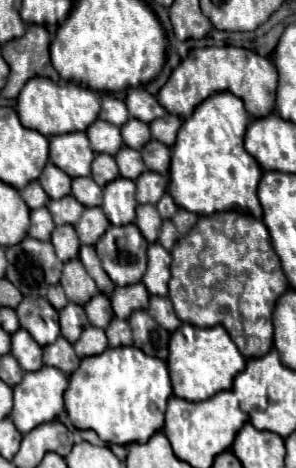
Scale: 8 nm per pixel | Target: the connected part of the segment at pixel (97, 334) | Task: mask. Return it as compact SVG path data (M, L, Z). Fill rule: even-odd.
M86 326L80 340L74 344L74 348L80 358L98 356L100 352L104 352L108 348L108 340L106 340L104 330L100 330L96 326Z

